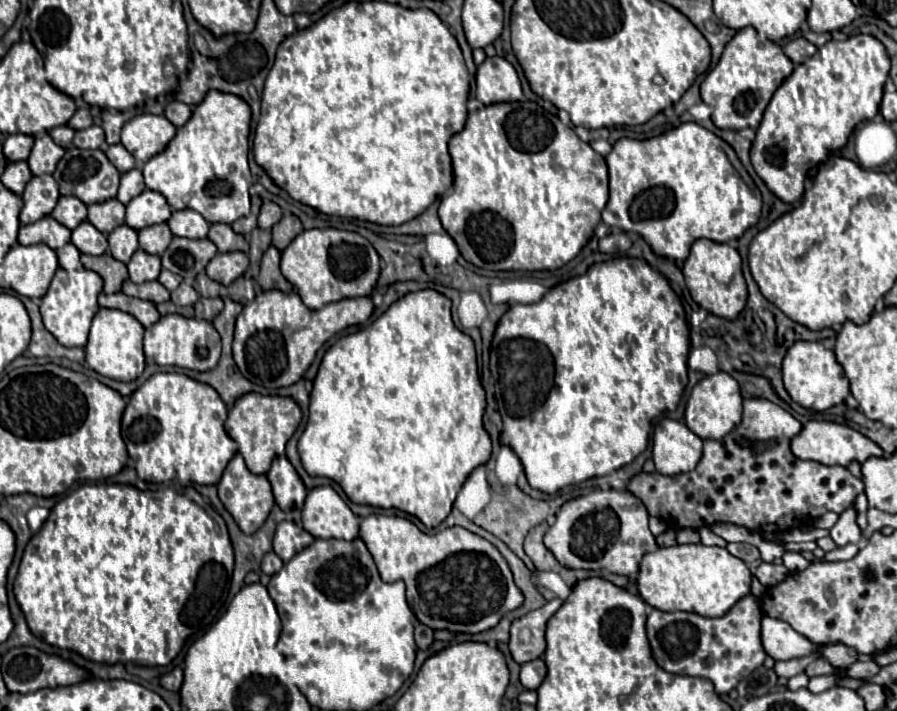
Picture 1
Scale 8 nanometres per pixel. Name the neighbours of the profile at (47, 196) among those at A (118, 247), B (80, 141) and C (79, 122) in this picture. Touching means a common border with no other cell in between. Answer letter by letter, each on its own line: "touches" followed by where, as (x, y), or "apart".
A: apart
B: apart
C: apart

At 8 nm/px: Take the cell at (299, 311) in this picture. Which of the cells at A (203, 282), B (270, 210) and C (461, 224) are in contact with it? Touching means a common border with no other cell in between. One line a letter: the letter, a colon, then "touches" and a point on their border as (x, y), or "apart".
A: apart
B: apart
C: apart

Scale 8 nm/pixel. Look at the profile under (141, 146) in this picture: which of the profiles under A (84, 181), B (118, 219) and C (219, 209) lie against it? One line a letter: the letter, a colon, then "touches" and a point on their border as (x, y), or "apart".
A: apart
B: apart
C: touches (160, 151)

